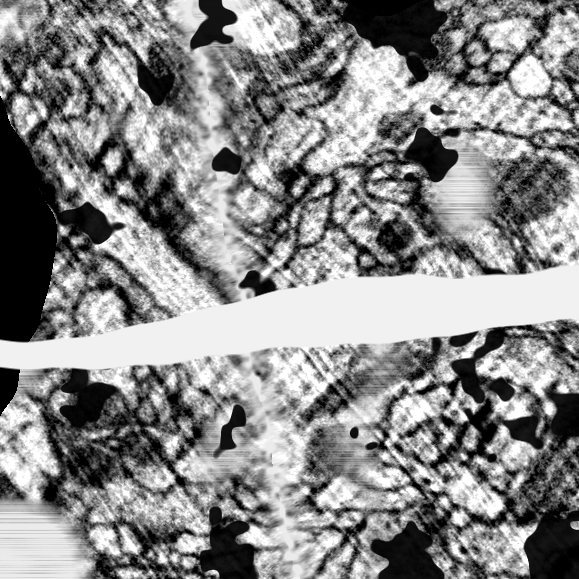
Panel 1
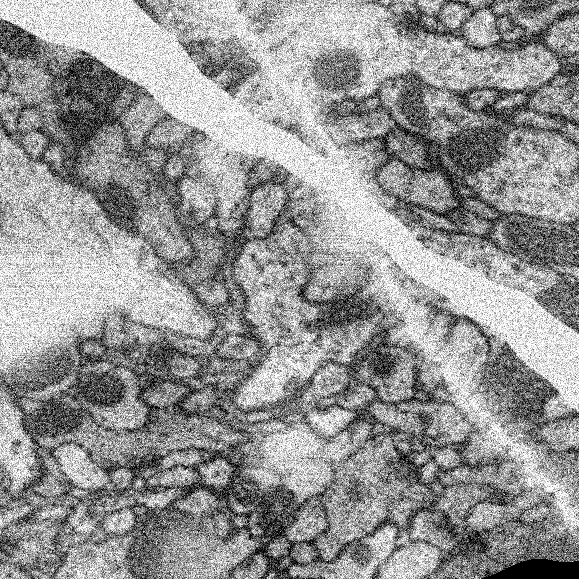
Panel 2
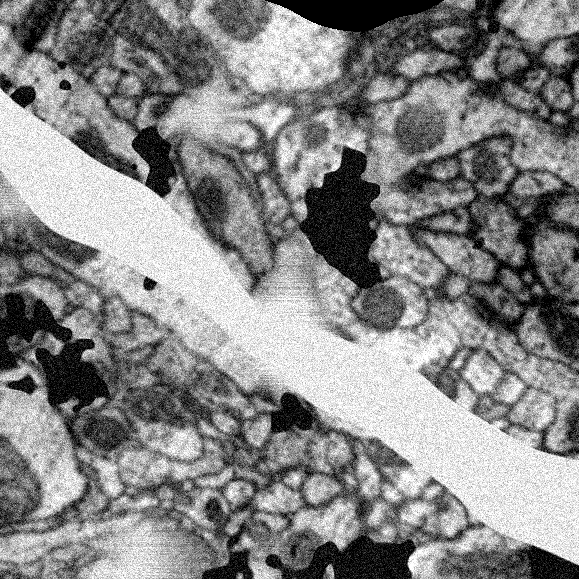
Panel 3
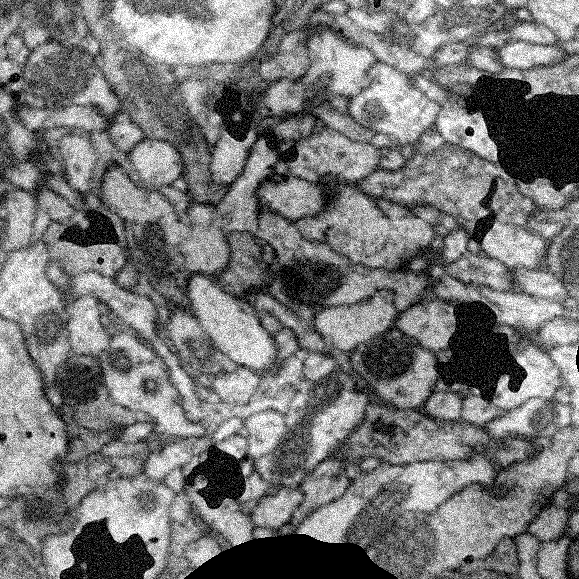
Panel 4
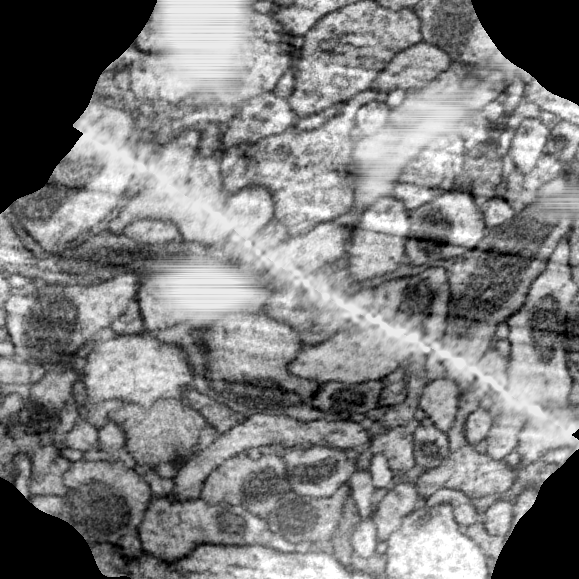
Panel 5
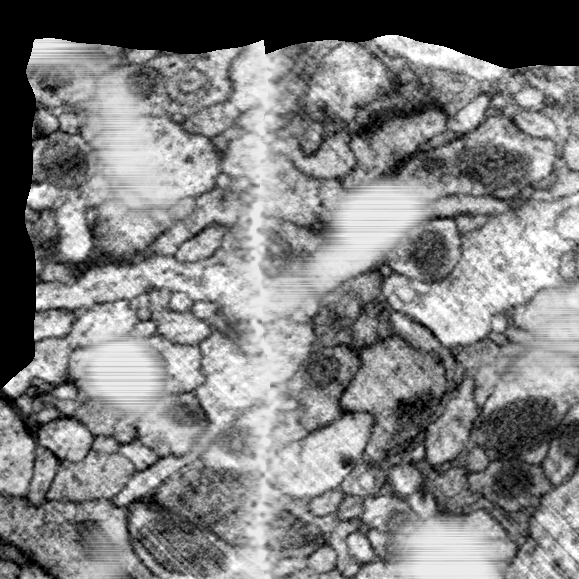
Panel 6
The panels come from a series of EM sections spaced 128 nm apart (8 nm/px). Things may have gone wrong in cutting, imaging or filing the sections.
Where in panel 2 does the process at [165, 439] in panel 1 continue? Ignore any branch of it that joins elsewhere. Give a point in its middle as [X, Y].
[114, 400]

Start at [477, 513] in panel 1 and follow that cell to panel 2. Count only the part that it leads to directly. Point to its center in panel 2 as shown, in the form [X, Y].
[437, 423]

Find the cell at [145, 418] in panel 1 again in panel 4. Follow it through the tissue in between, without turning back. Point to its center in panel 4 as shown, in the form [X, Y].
[127, 279]

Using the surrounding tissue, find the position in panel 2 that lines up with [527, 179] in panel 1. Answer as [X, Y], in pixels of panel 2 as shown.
[480, 141]

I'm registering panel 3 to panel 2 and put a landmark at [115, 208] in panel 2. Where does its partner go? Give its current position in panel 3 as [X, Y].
[201, 188]

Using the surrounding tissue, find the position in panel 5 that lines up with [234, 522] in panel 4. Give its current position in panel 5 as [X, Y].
[491, 473]

